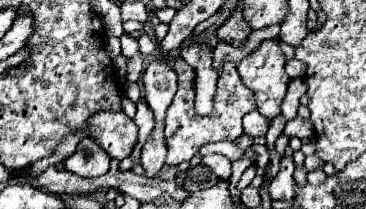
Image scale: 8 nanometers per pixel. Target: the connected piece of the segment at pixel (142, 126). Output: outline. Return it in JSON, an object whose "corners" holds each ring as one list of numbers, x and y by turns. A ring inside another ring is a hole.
{"corners":[[138,102,136,104,136,108,136,115,133,120,138,126,138,141,131,153,131,157,133,158,134,162,133,167,137,164,140,164,141,147,148,139,154,127,154,120,151,116,151,109,149,109,147,103]]}

